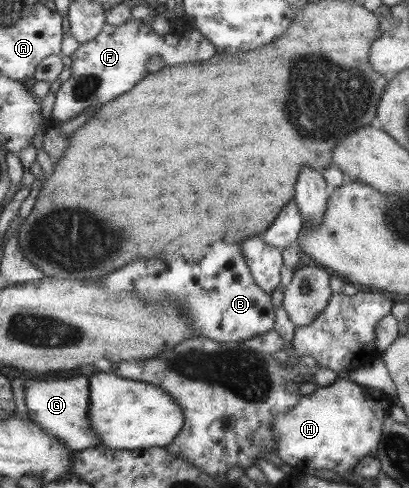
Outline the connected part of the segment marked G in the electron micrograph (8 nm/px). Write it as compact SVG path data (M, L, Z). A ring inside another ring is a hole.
M87 372L77 377L53 380L29 380L26 388L28 416L45 432L63 440L71 450L82 451L99 446L89 420L89 382Z

